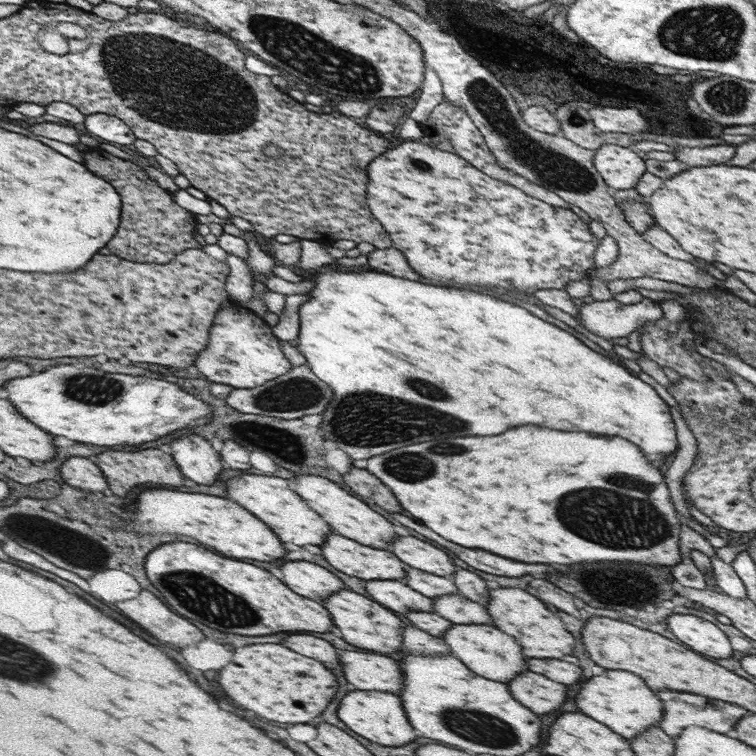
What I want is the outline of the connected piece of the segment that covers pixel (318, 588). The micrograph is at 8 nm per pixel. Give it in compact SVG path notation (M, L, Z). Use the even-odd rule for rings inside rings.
M286 561L280 568L284 582L288 582L296 594L304 594L304 598L318 600L344 588L344 584L332 572L309 561Z

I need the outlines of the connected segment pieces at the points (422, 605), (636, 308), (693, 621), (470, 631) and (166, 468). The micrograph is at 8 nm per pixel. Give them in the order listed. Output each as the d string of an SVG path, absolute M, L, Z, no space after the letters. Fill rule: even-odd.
M371 580L366 581L366 592L372 600L394 612L410 612L410 610L432 610L432 598L408 588L402 580Z
M645 297L638 304L628 306L612 299L604 302L587 300L578 310L580 319L577 321L607 341L628 338L631 332L638 331L648 321L663 322L660 304Z
M671 614L666 622L682 644L704 657L730 658L734 652L726 634L708 620L690 614Z
M452 624L450 630L444 634L446 644L450 646L450 652L460 658L474 674L484 676L488 680L496 680L496 682L508 682L510 678L518 676L520 672L528 670L524 656L522 656L522 648L520 644L514 642L512 636L496 630L494 626L456 626Z
M146 448L146 450L138 450L138 452L122 452L122 450L108 450L96 456L94 460L98 464L98 468L102 470L106 482L110 490L116 496L126 496L128 492L136 492L136 488L146 486L182 486L182 474L176 466L176 462L172 460L170 454L164 454L162 450L156 448Z

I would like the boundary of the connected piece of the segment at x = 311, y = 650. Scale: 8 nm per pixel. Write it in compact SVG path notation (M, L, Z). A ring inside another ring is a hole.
M290 634L282 640L282 644L292 646L292 650L296 650L298 654L308 654L308 658L320 658L320 662L324 662L324 666L340 668L336 648L322 638L314 638L310 634Z

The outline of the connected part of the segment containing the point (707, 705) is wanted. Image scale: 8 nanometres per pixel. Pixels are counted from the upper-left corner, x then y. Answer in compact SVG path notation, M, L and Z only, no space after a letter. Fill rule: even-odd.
M662 690L658 692L658 698L664 702L664 718L660 720L660 728L668 732L670 736L678 736L686 726L702 726L720 734L726 734L732 730L732 726L744 718L748 714L748 710L744 710L742 706L730 704L730 702L722 702L722 700L714 700L714 698L706 698L700 694L692 694L684 691Z

